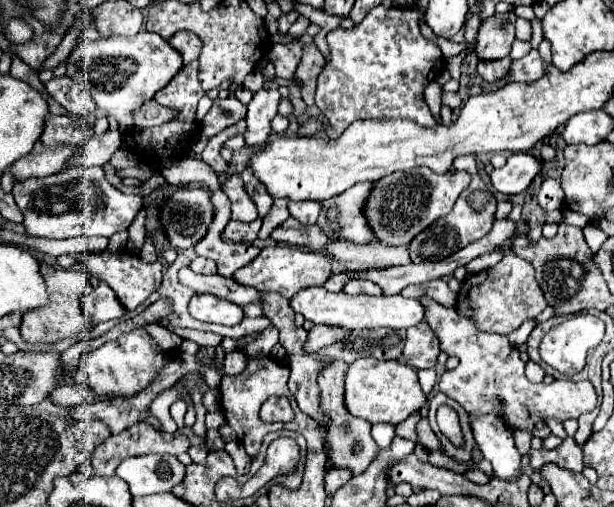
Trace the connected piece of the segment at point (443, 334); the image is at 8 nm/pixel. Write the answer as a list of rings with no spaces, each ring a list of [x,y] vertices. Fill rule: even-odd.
[[[423,296],[419,302],[425,306],[425,322],[437,334],[441,352],[461,360],[455,370],[447,370],[441,376],[439,388],[443,394],[457,400],[469,414],[491,410],[491,414],[497,414],[513,430],[523,428],[531,432],[535,422],[549,416],[559,420],[579,418],[597,406],[597,394],[589,382],[555,380],[551,384],[533,384],[525,378],[525,364],[519,358],[519,350],[509,344],[507,336],[483,334],[475,330],[475,324],[469,318],[459,316],[455,308],[445,308],[431,298]]]

